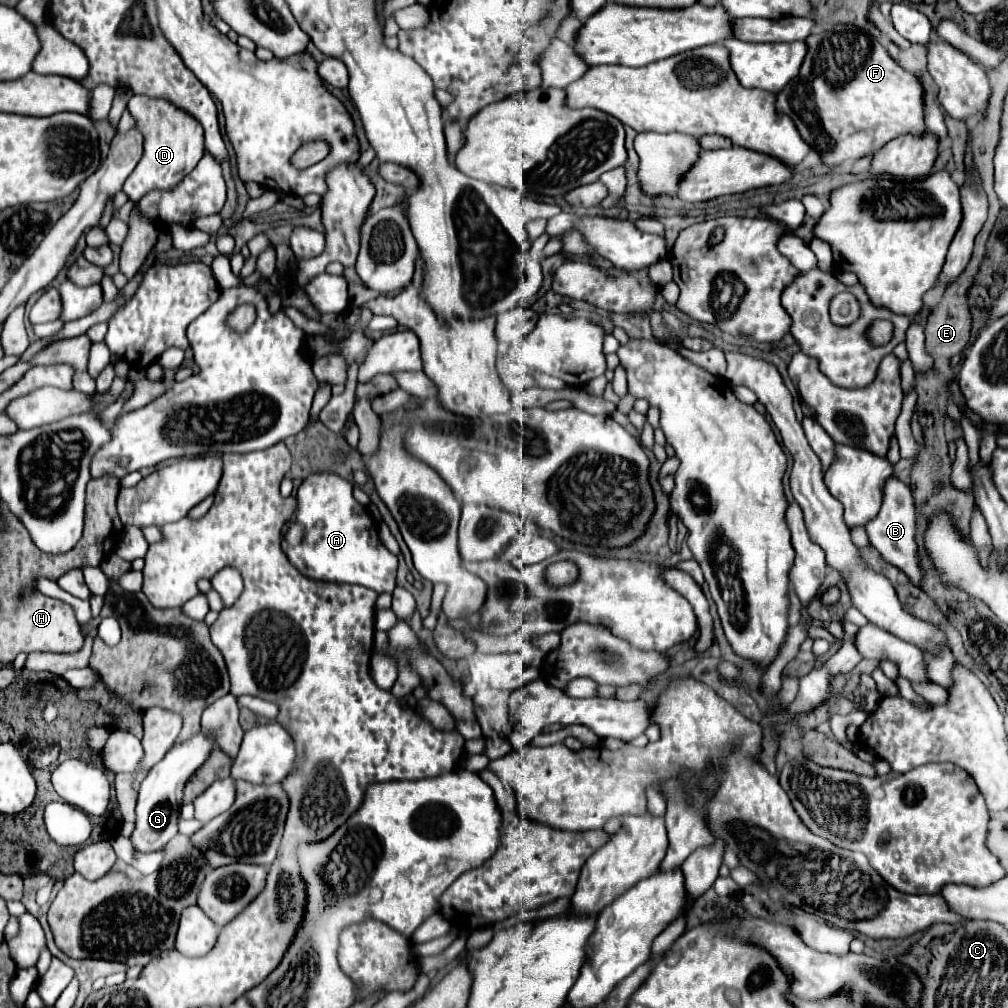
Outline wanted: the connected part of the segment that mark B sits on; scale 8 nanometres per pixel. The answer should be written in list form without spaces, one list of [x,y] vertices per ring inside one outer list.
[[[890,478],[886,488],[884,488],[884,502],[882,508],[878,512],[878,516],[866,526],[870,544],[882,554],[882,558],[886,562],[890,562],[892,566],[896,566],[898,570],[902,570],[910,582],[920,588],[922,586],[922,566],[920,566],[920,552],[918,552],[918,544],[916,544],[916,508],[914,508],[914,498],[910,488],[900,482],[898,478]]]

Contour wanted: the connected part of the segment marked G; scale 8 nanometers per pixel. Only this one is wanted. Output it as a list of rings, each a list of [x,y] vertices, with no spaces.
[[[198,732],[194,738],[190,738],[184,744],[174,746],[146,776],[146,782],[140,786],[138,806],[136,806],[136,826],[130,836],[130,842],[134,850],[142,854],[158,852],[170,842],[178,832],[178,818],[180,818],[180,806],[182,806],[182,790],[188,778],[206,762],[208,754],[212,750],[212,740],[206,738],[202,732]]]

